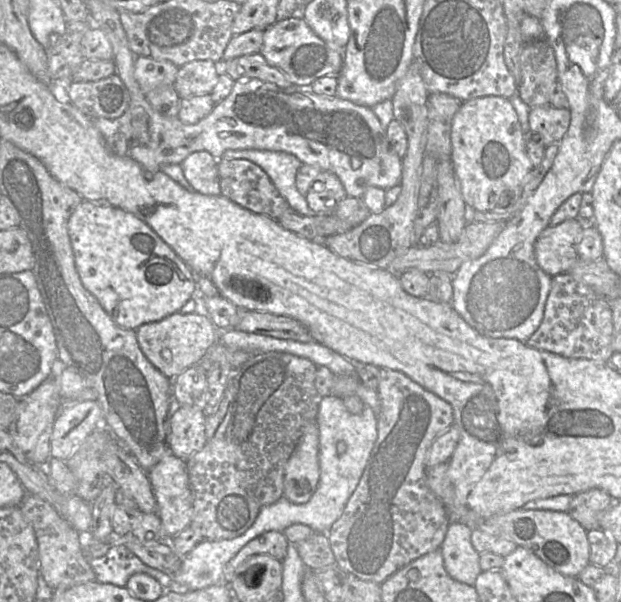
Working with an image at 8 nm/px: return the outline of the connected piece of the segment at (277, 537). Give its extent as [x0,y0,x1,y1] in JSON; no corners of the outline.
[224,531,289,583]

